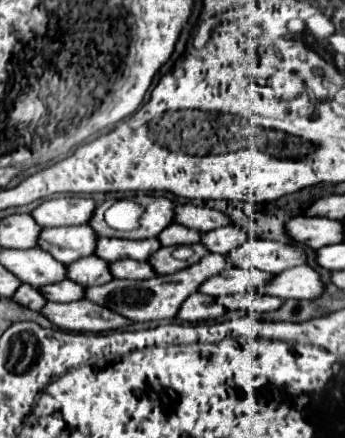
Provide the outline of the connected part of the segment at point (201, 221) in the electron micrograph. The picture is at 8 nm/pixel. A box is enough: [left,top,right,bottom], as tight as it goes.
[174,203,230,231]

